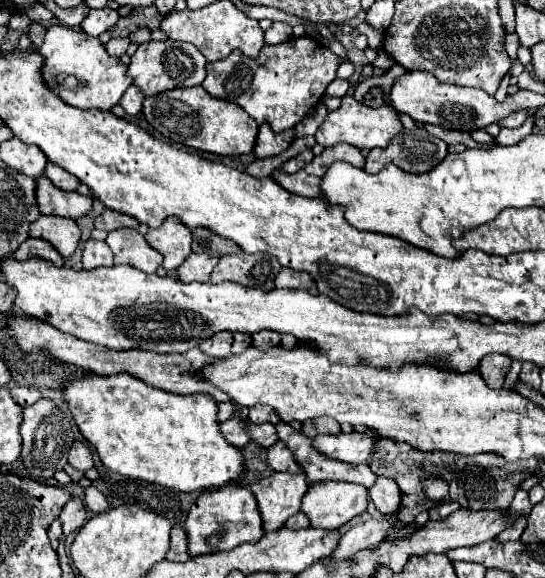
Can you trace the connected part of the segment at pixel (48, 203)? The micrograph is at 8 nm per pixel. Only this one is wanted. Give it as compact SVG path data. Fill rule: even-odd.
M47 177L37 179L37 203L41 215L57 215L67 219L81 219L85 217L93 207L93 195L79 195L79 193L67 193L57 189Z

